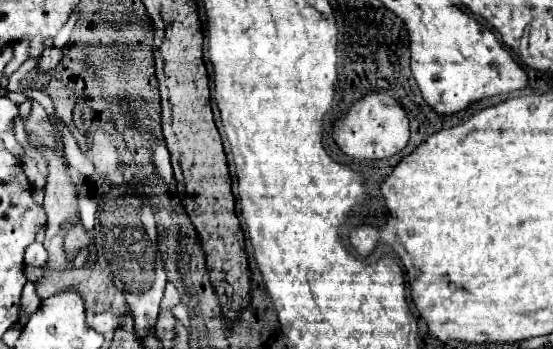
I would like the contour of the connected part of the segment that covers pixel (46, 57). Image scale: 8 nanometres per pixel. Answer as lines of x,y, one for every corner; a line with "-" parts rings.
46,48
46,50
40,54
40,58
38,58
38,70
40,70
40,72
52,70
52,68
60,62
60,58
62,58
62,50
60,50
60,48

